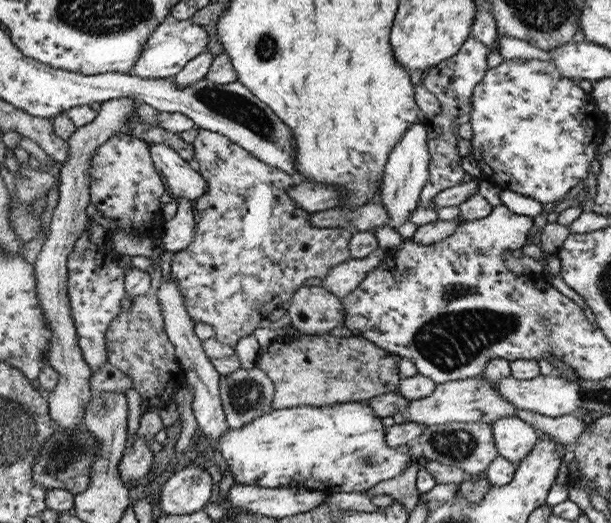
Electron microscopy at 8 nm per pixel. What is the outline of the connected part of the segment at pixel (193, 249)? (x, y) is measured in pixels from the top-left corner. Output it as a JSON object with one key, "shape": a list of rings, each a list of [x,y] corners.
{"shape":[[[201,128],[198,130],[198,136],[193,143],[195,148],[193,157],[199,163],[199,173],[208,181],[209,186],[208,191],[194,201],[194,208],[199,211],[200,221],[197,223],[192,243],[172,256],[171,275],[176,278],[176,282],[178,282],[178,286],[180,286],[180,292],[182,292],[182,296],[184,296],[184,305],[186,306],[186,310],[188,310],[188,314],[190,314],[190,318],[194,320],[194,323],[208,323],[208,325],[212,325],[214,331],[216,331],[215,338],[220,341],[220,343],[225,343],[235,348],[242,337],[250,335],[259,327],[260,321],[262,321],[268,313],[276,309],[279,305],[282,306],[285,301],[290,301],[294,292],[302,286],[306,279],[312,279],[312,277],[314,277],[314,279],[324,279],[330,269],[335,265],[350,260],[352,257],[349,251],[349,242],[353,234],[346,228],[312,227],[312,225],[310,225],[310,214],[312,213],[308,213],[308,211],[296,207],[296,203],[294,203],[292,197],[288,195],[288,189],[296,185],[296,179],[288,173],[284,173],[280,171],[280,169],[260,161],[260,159],[254,157],[254,154],[246,152],[246,149],[233,143],[220,133]]]}

